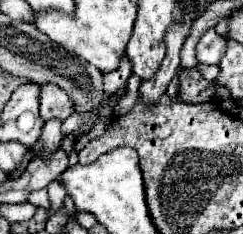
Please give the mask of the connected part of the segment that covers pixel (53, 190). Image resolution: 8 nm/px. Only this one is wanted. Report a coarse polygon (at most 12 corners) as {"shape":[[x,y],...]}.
{"shape":[[52,180],[48,186],[48,196],[52,208],[48,214],[64,206],[66,188],[62,182]]}

